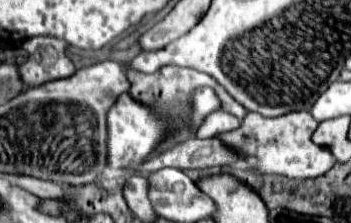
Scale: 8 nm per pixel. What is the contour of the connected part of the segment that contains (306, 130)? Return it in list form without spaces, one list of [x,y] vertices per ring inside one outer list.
[[[292,111],[274,119],[262,117],[258,113],[248,113],[238,129],[218,135],[228,147],[244,153],[256,155],[260,175],[284,175],[290,179],[312,179],[324,175],[334,165],[331,152],[320,149],[312,143],[312,133],[316,131],[318,121],[312,119],[308,111]]]

